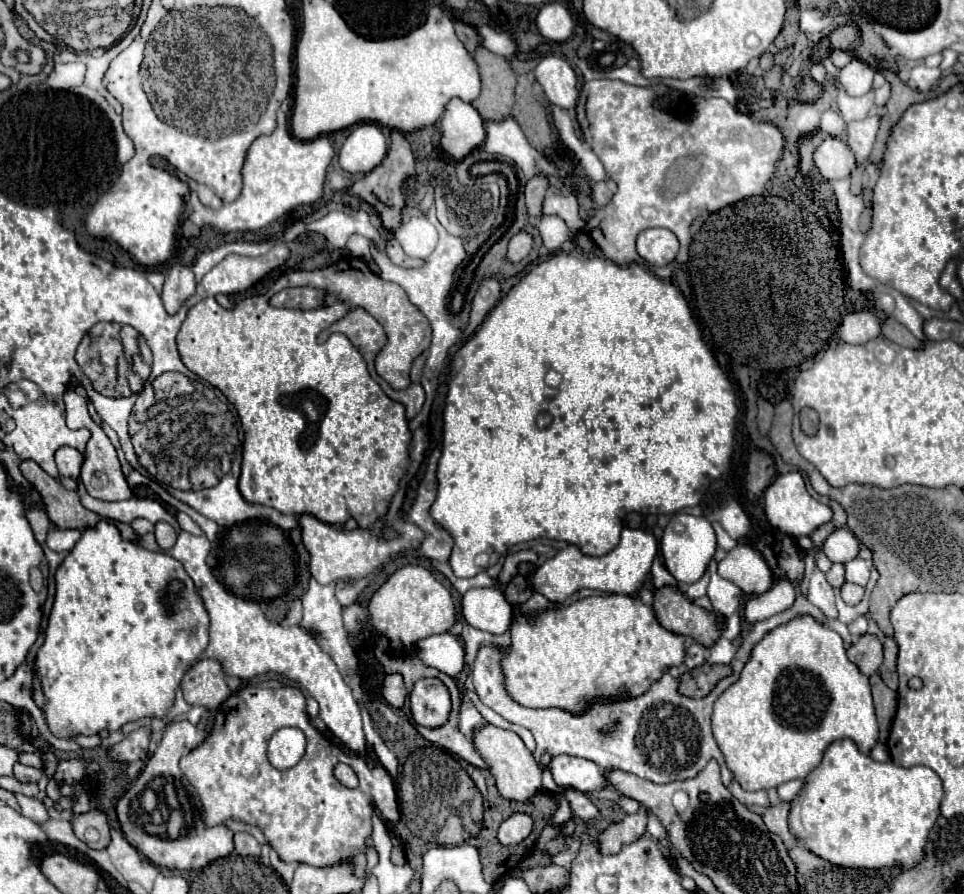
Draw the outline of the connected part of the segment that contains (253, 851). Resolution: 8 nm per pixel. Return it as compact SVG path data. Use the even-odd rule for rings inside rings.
M235 833L233 841L235 841L235 853L237 855L241 855L241 857L247 857L247 855L259 857L261 845L257 843L257 839L253 835L249 835L249 833Z

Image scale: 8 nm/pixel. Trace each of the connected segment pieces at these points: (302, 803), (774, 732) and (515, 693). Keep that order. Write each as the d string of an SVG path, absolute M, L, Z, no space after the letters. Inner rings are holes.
M245 687L221 705L211 735L181 759L181 771L199 793L207 825L237 817L257 825L281 861L299 861L315 867L353 861L357 865L355 873L363 875L363 851L371 835L371 815L375 809L361 785L347 789L333 777L337 763L353 767L359 781L373 777L365 759L343 753L309 723L305 697L297 687ZM281 727L297 727L307 737L307 753L287 771L275 769L265 753L269 735Z
M799 615L771 629L755 643L739 679L713 705L713 737L725 755L729 771L747 791L771 789L791 779L805 779L821 763L825 749L837 739L855 741L857 749L867 755L875 745L875 727L869 677L847 659L843 639L811 615Z
M601 593L591 597L585 597L585 599L579 599L573 605L569 605L569 607L543 611L535 619L529 619L529 617L523 617L523 615L515 615L509 631L511 631L511 641L513 641L511 643L511 651L501 661L501 667L503 667L503 673L505 673L505 687L507 687L507 693L519 705L525 705L525 707L561 707L561 709L579 713L579 711L583 711L583 707L587 705L587 701L591 697L615 697L615 695L621 695L621 693L629 693L629 695L637 697L643 691L647 691L647 687L655 679L661 677L663 669L667 669L669 665L681 665L683 663L683 655L685 655L685 637L683 635L677 635L677 633L671 633L665 627L661 627L657 623L657 619L655 619L653 611L647 605L643 605L641 599L631 597L631 595Z

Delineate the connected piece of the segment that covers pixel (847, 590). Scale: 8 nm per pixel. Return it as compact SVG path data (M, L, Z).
M843 583L843 587L841 587L841 599L847 605L857 605L863 599L863 587L853 585L853 583Z

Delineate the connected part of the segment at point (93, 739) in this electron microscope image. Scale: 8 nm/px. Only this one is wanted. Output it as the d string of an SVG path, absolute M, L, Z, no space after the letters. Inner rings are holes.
M75 735L73 741L77 745L81 745L83 749L93 749L93 747L97 747L101 743L101 739L97 735Z

